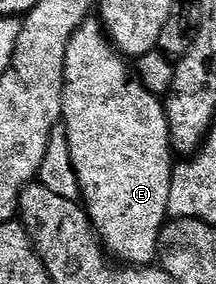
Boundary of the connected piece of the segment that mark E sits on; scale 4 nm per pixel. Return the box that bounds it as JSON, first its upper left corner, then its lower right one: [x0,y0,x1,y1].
[61,21,176,268]

